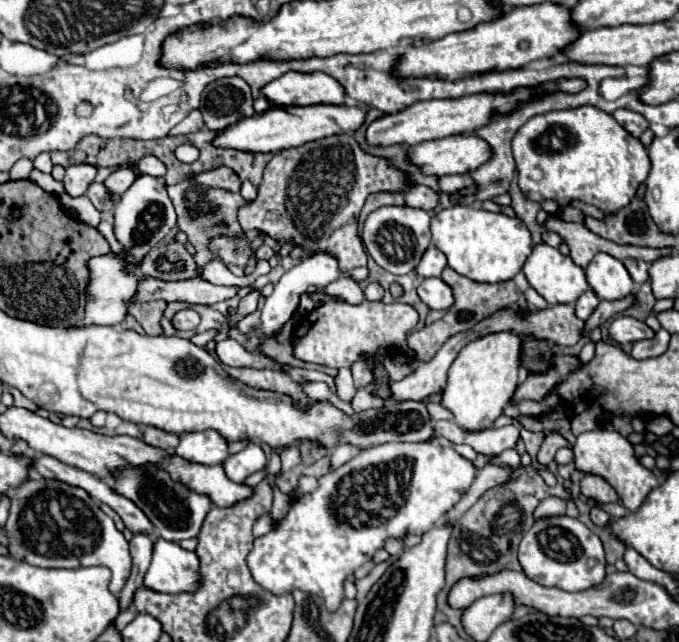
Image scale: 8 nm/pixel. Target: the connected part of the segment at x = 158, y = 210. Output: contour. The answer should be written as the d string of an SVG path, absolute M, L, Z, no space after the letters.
M139 174L135 178L135 182L129 186L129 190L119 198L113 218L115 218L113 226L115 226L117 240L125 246L127 252L131 252L139 260L139 264L141 264L143 256L159 240L163 240L171 232L171 228L177 224L177 214L167 196L165 182L161 178L155 178L149 174Z

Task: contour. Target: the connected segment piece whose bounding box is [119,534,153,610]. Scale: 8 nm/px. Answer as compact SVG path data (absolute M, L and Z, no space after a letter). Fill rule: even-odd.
M133 534L129 544L131 544L131 556L133 556L133 568L131 568L131 576L119 596L121 610L125 610L131 604L131 594L139 586L143 586L143 578L145 578L145 572L151 564L151 556L153 556L153 540L147 534Z

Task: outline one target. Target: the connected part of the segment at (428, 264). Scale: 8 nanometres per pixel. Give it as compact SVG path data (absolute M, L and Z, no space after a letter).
M429 246L427 254L423 254L423 258L415 270L417 270L419 278L431 278L431 276L439 276L445 266L447 266L445 254L439 248Z

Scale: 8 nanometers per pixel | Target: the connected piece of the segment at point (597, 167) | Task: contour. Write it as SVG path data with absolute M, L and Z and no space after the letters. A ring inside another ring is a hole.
M595 106L557 110L531 118L513 138L513 156L519 172L519 186L531 200L543 202L545 198L553 198L559 206L565 206L571 200L583 200L607 214L627 206L627 202L635 196L637 186L647 180L651 170L651 160L641 140L631 136L615 122L613 116Z

